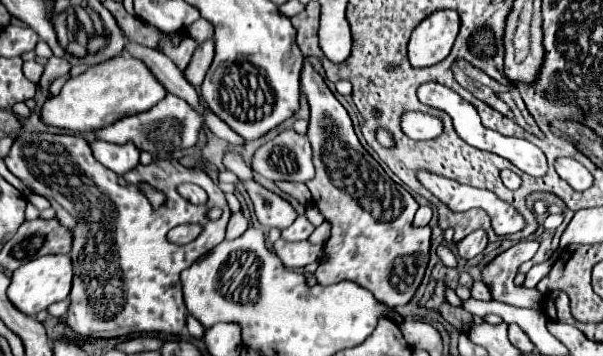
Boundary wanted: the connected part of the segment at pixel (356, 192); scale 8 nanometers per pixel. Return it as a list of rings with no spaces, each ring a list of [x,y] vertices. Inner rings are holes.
[[[305,62],[301,74],[301,88],[311,106],[307,136],[313,146],[315,164],[315,178],[307,186],[313,194],[313,204],[333,226],[331,238],[325,244],[325,264],[319,264],[315,278],[323,286],[351,280],[373,292],[379,302],[391,308],[403,306],[413,298],[423,280],[429,262],[431,228],[413,226],[413,216],[419,208],[417,200],[403,186],[395,184],[361,146],[347,110],[309,62]],[[403,256],[409,256],[405,264],[407,274],[399,274],[397,288],[391,282],[391,272]]]

